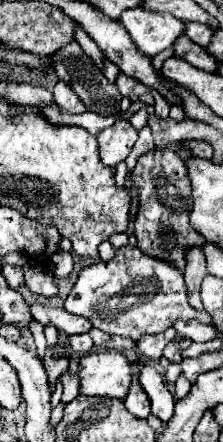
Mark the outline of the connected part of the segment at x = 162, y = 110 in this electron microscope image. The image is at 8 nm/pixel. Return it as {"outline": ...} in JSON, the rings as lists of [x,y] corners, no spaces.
{"outline":[[[152,92],[152,96],[154,96],[154,112],[156,112],[156,116],[160,116],[160,118],[168,118],[170,104],[168,104],[158,92]]]}

